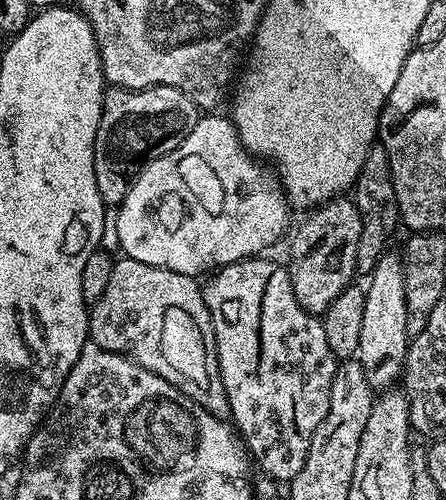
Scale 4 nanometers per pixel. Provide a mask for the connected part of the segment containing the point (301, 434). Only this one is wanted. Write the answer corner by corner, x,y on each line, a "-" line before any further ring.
268,256
243,258
241,262
222,266
208,280
208,283
206,281
203,283
202,289
204,291
204,299
206,300
206,308
210,312
210,320
212,321
212,331
216,341
216,353
214,356
220,365
220,379
226,388
226,396
230,404
231,421
234,423
235,429
238,431
239,437
242,439
243,445
250,455
251,461
255,463
258,470
258,465
260,465
259,473
276,479
277,483
280,484
291,483
292,478
298,476
298,472
302,472
302,464
306,464
306,452
310,452
310,440
314,436
318,424
322,424
322,420
330,408
330,388
334,380
338,359
330,352
330,344
326,344
326,332
324,331
323,321
317,315
305,312
302,304
298,304
298,300
294,296
294,288
290,288
290,276
288,275
287,265
280,263
279,266
278,263
271,262

